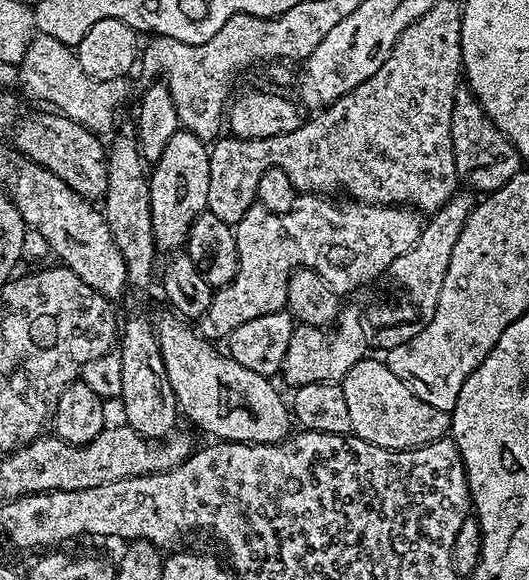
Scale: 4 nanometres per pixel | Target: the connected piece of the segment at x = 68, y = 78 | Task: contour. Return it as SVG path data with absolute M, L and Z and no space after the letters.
M35 36L28 51L22 56L21 69L23 87L36 100L43 101L46 104L43 106L64 111L65 116L99 135L106 135L113 127L114 112L126 101L125 80L97 81L84 75L84 67L80 67L77 52L71 46L60 43L58 37Z

